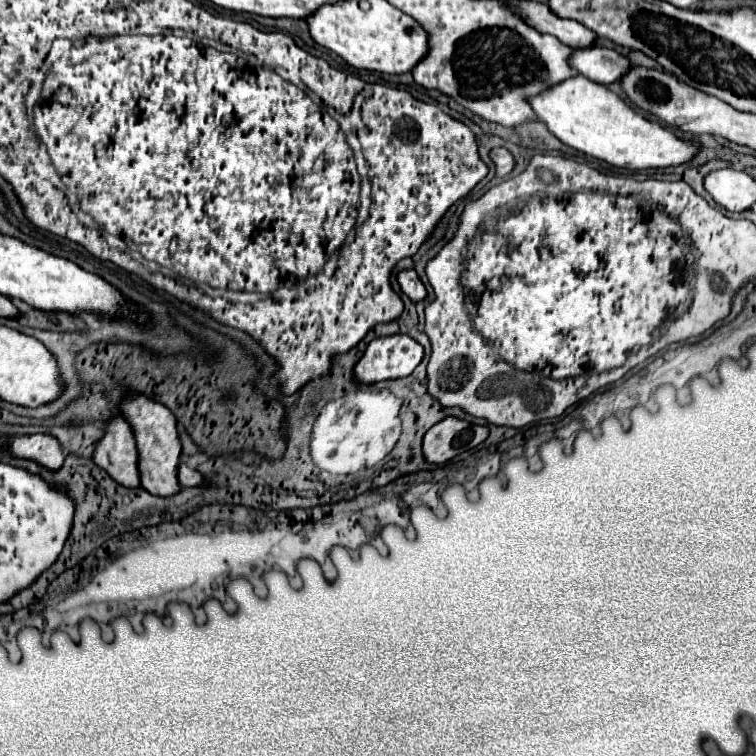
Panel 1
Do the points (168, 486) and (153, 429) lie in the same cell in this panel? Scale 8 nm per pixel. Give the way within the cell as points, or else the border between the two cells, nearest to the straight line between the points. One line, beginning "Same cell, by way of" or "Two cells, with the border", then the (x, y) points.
Same cell, by way of (173, 449)

